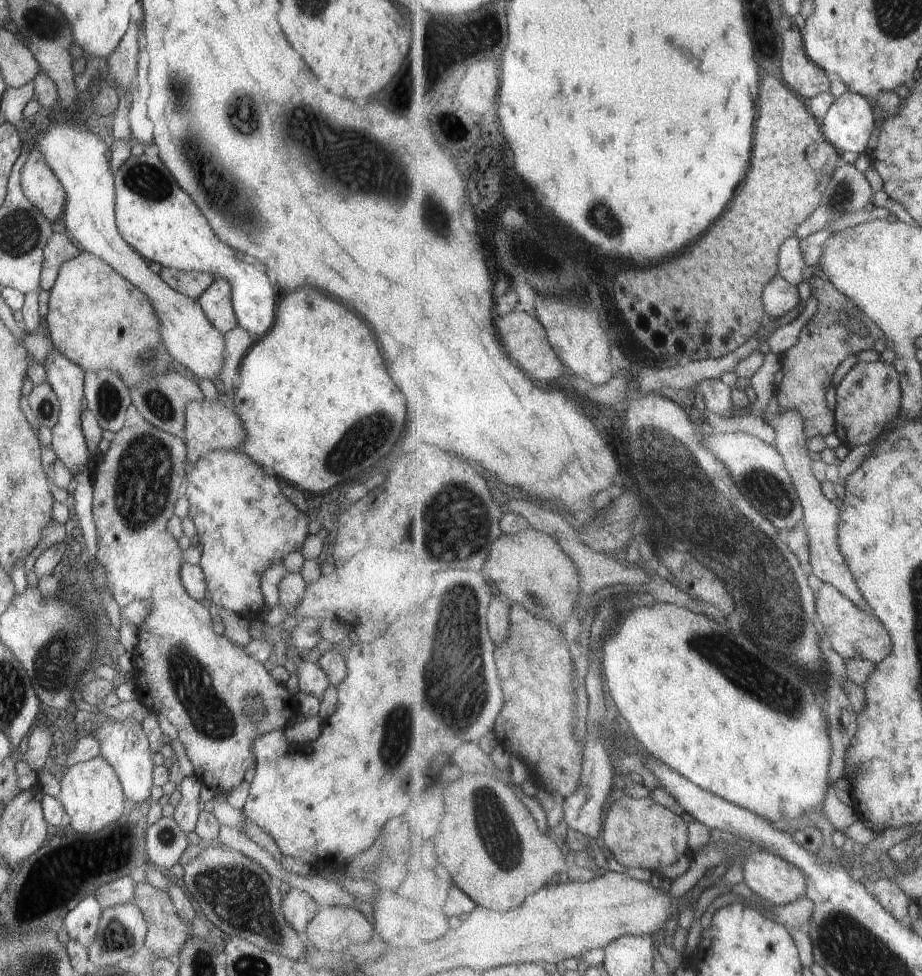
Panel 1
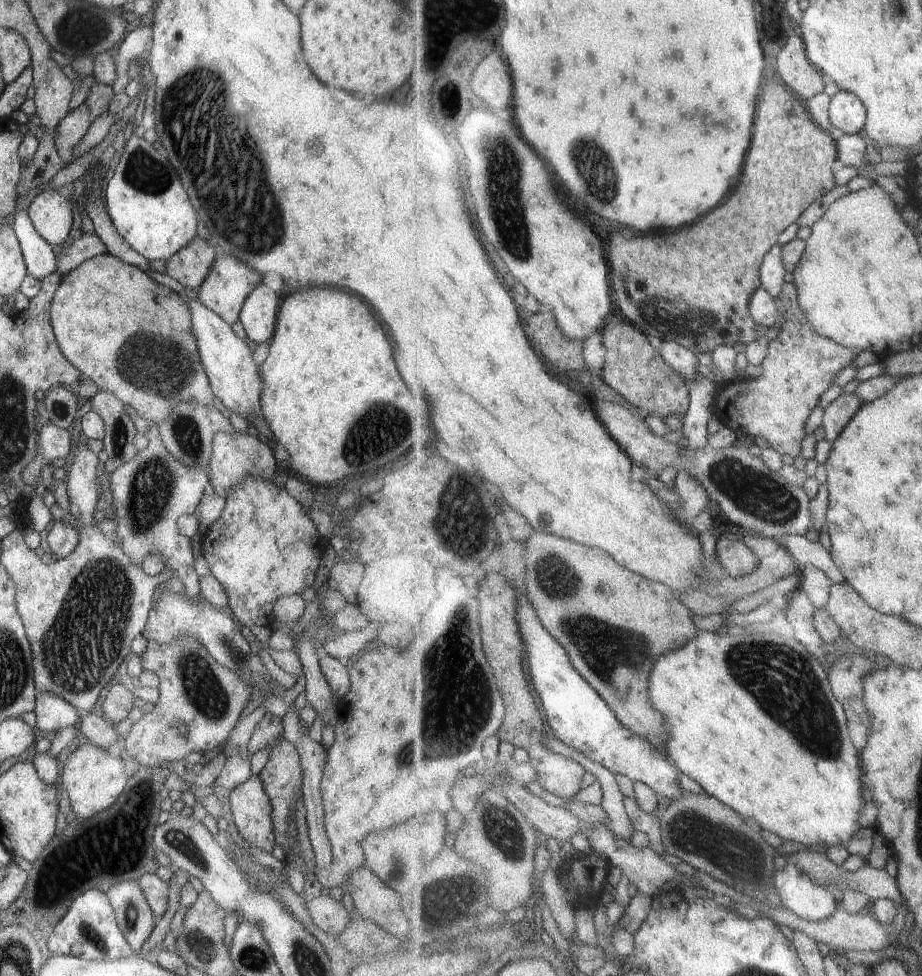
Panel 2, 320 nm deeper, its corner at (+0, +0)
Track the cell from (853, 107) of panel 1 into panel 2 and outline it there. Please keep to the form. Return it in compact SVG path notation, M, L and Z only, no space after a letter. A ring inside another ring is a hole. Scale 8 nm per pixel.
M839 89L830 102L830 119L844 134L864 130L868 112L861 99L850 90Z

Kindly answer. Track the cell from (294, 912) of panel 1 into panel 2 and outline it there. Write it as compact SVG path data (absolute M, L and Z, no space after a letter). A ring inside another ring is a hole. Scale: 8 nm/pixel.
M319 895L305 901L308 914L316 928L328 936L339 934L350 921L349 914L340 902Z

